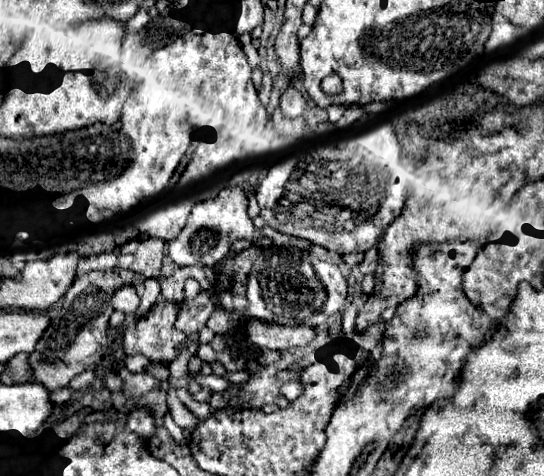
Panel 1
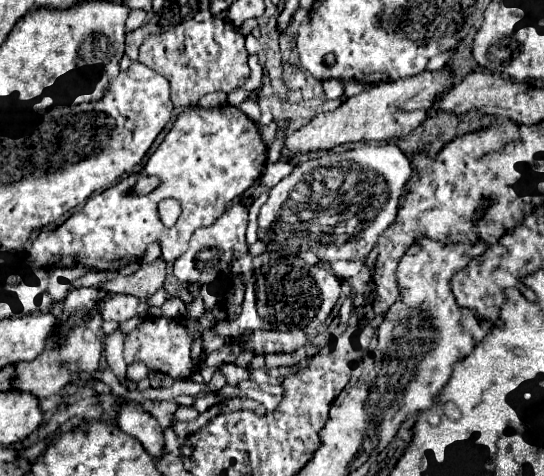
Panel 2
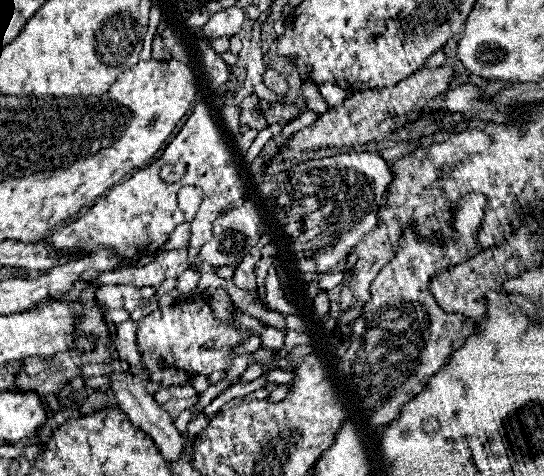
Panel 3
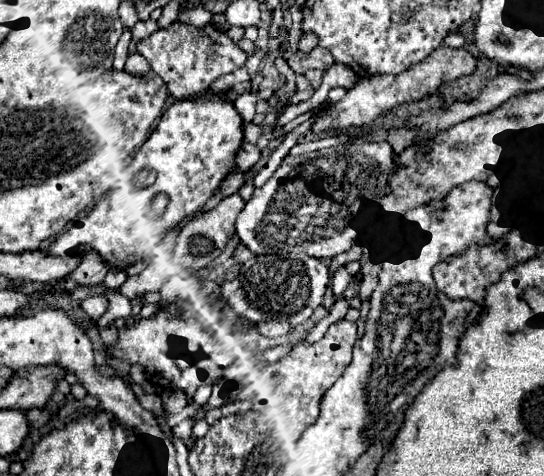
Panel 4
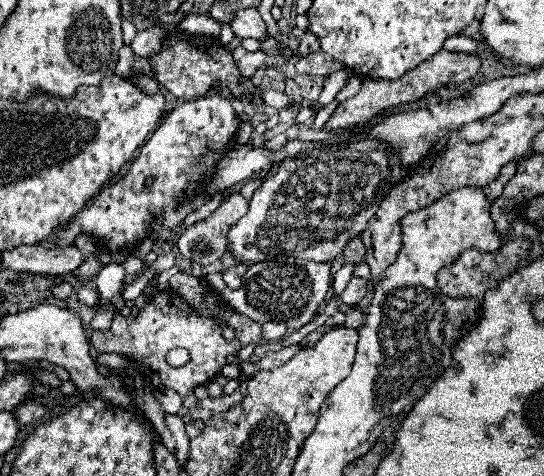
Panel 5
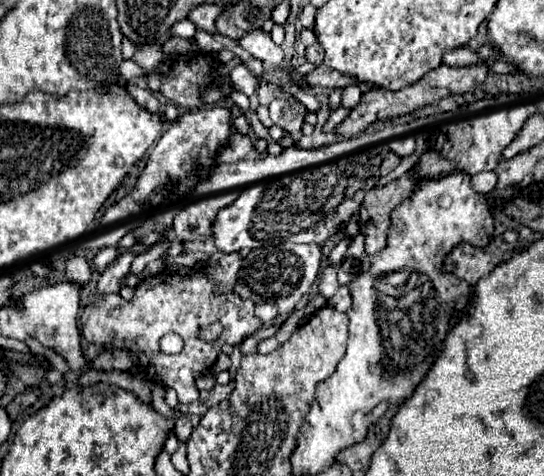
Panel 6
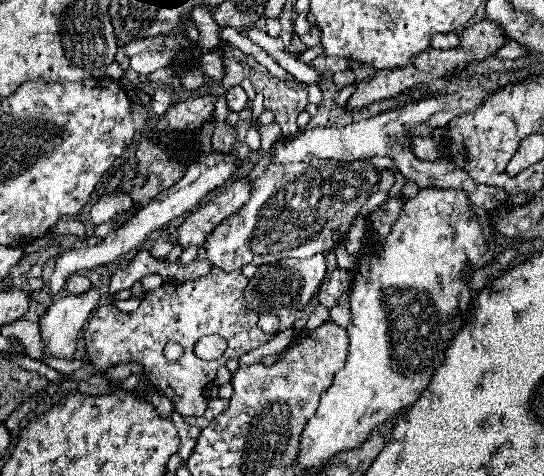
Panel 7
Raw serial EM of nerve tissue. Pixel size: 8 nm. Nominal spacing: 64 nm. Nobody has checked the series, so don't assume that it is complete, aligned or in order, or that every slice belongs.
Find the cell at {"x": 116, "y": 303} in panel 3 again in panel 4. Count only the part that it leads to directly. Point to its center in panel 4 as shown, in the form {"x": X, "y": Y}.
{"x": 94, "y": 306}

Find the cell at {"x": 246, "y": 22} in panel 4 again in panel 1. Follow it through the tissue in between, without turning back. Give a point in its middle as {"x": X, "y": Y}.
{"x": 248, "y": 14}

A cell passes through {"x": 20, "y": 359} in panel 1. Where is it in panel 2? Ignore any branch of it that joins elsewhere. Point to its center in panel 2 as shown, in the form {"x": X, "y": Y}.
{"x": 0, "y": 382}

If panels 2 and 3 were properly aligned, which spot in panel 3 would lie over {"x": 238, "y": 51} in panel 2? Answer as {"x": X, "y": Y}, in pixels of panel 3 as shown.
{"x": 215, "y": 62}

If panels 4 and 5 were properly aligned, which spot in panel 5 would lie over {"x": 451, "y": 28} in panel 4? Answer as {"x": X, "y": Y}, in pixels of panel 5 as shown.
{"x": 454, "y": 33}

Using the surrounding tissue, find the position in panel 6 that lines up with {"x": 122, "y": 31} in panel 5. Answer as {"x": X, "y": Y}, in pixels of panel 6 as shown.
{"x": 125, "y": 39}

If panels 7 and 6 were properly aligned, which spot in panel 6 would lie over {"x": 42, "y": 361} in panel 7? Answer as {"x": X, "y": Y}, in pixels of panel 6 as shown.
{"x": 37, "y": 347}

